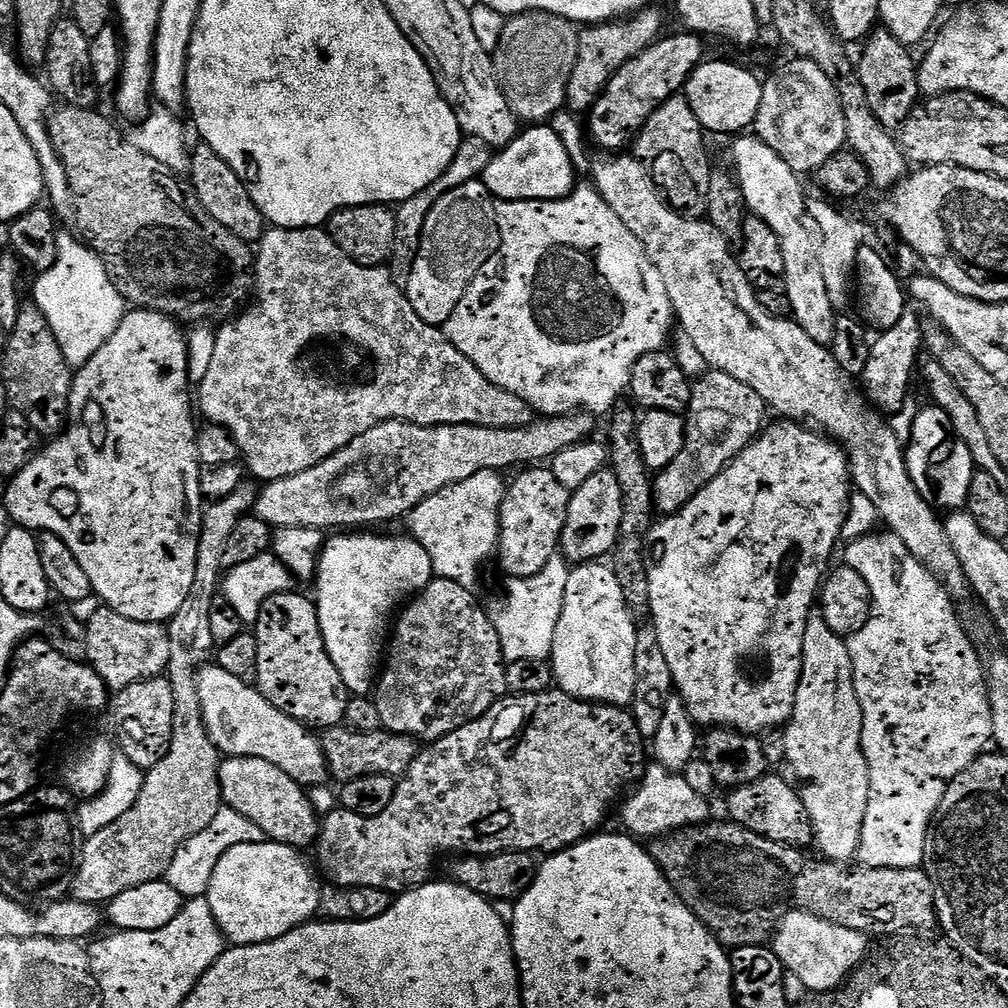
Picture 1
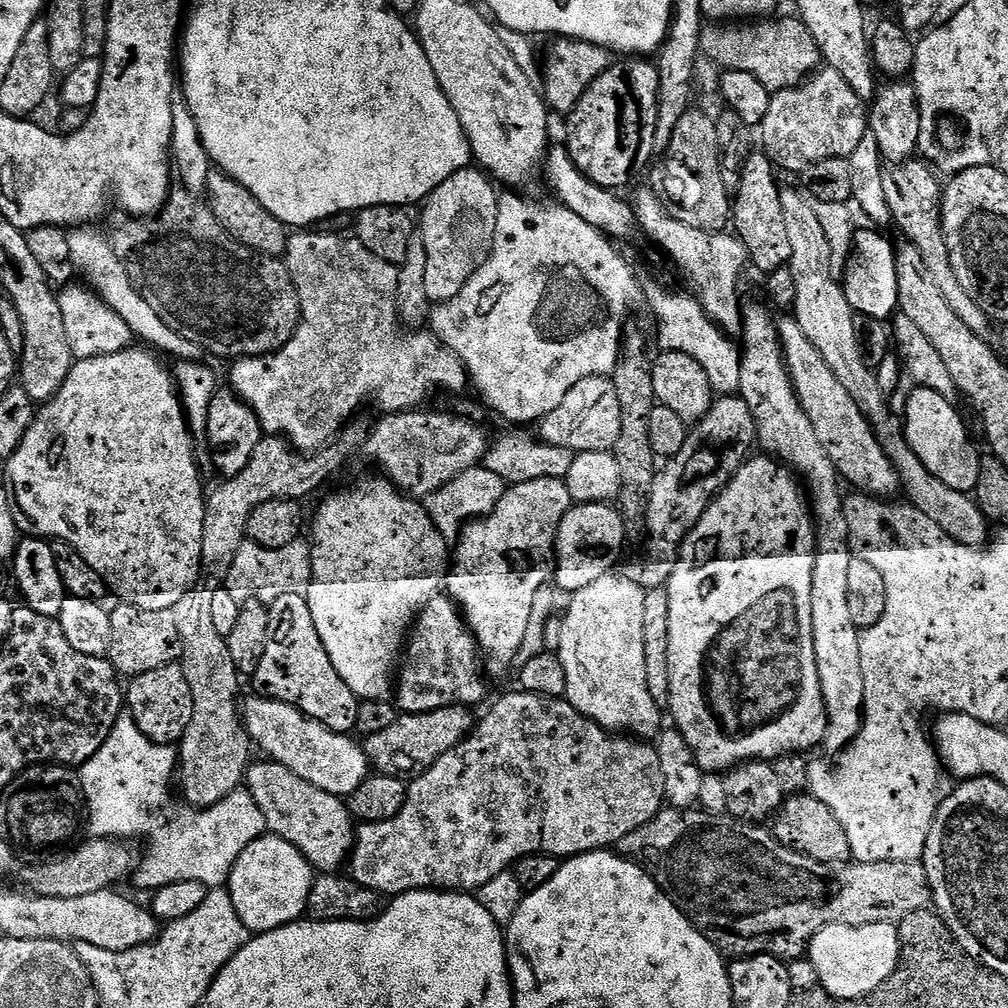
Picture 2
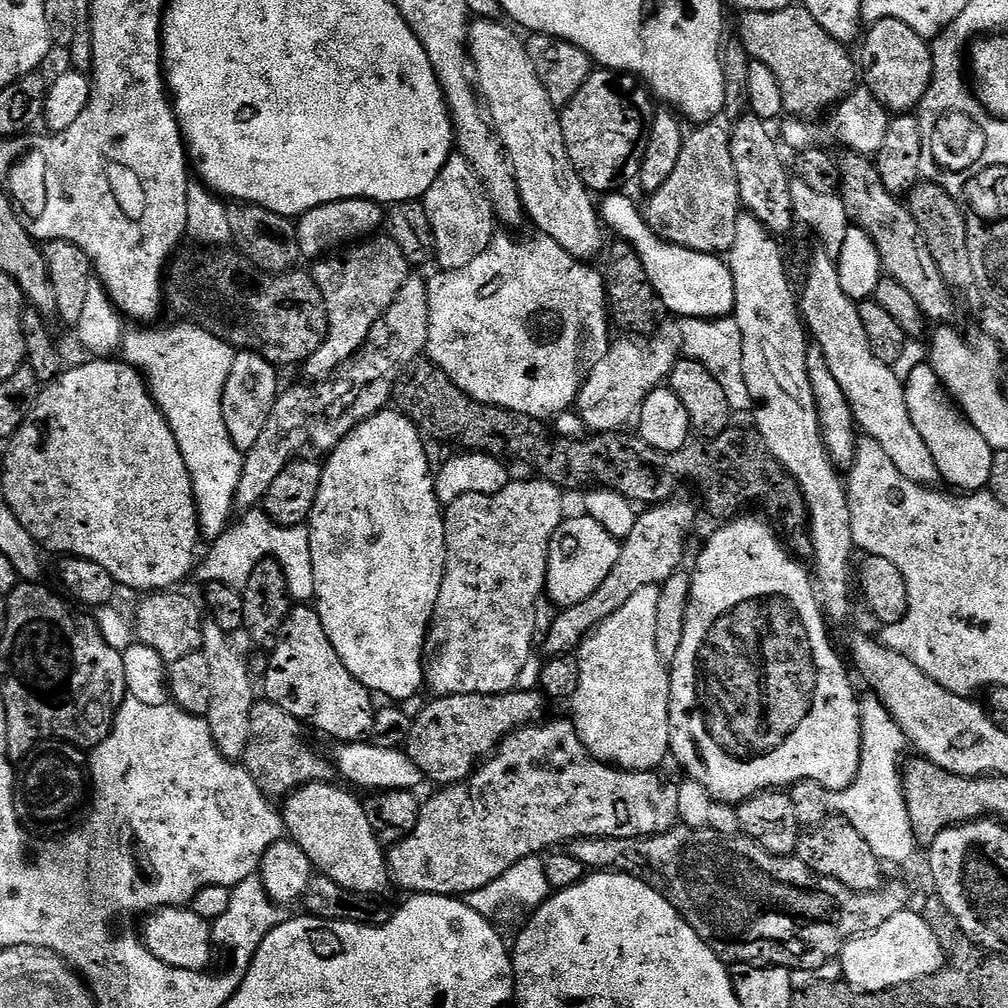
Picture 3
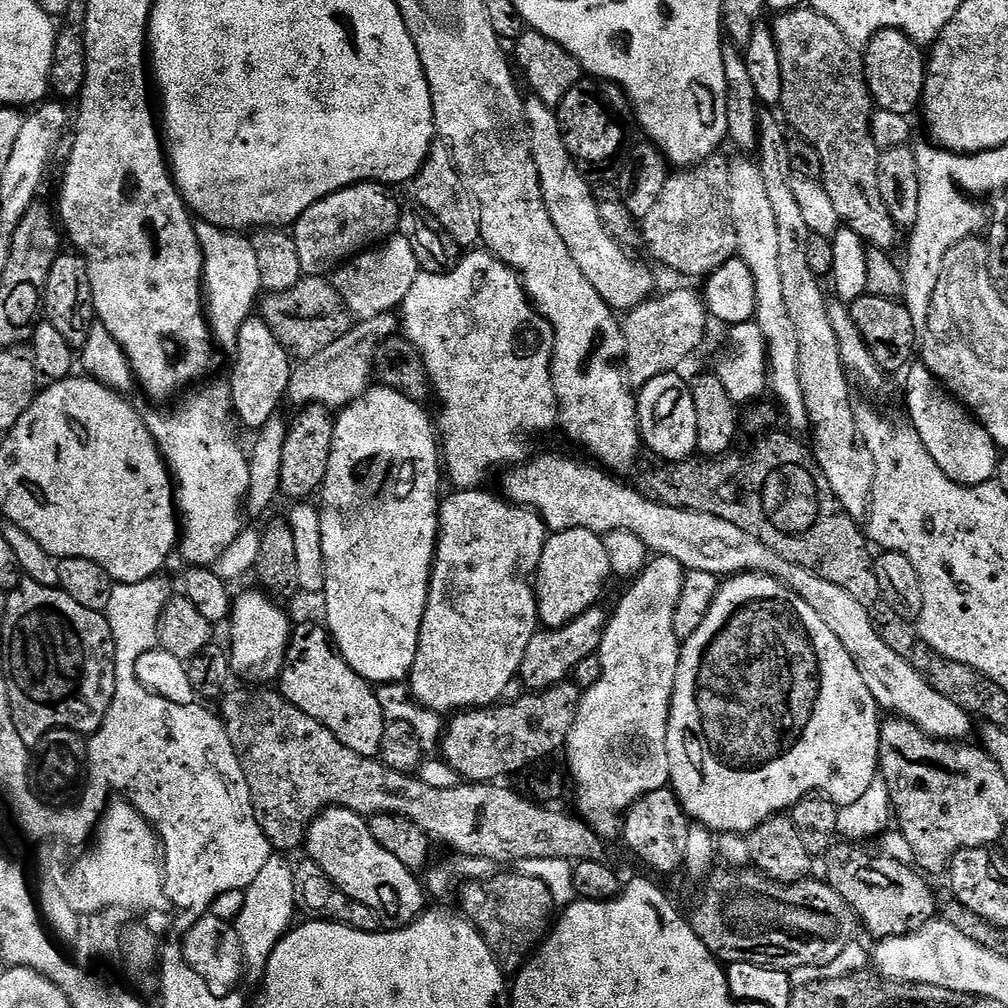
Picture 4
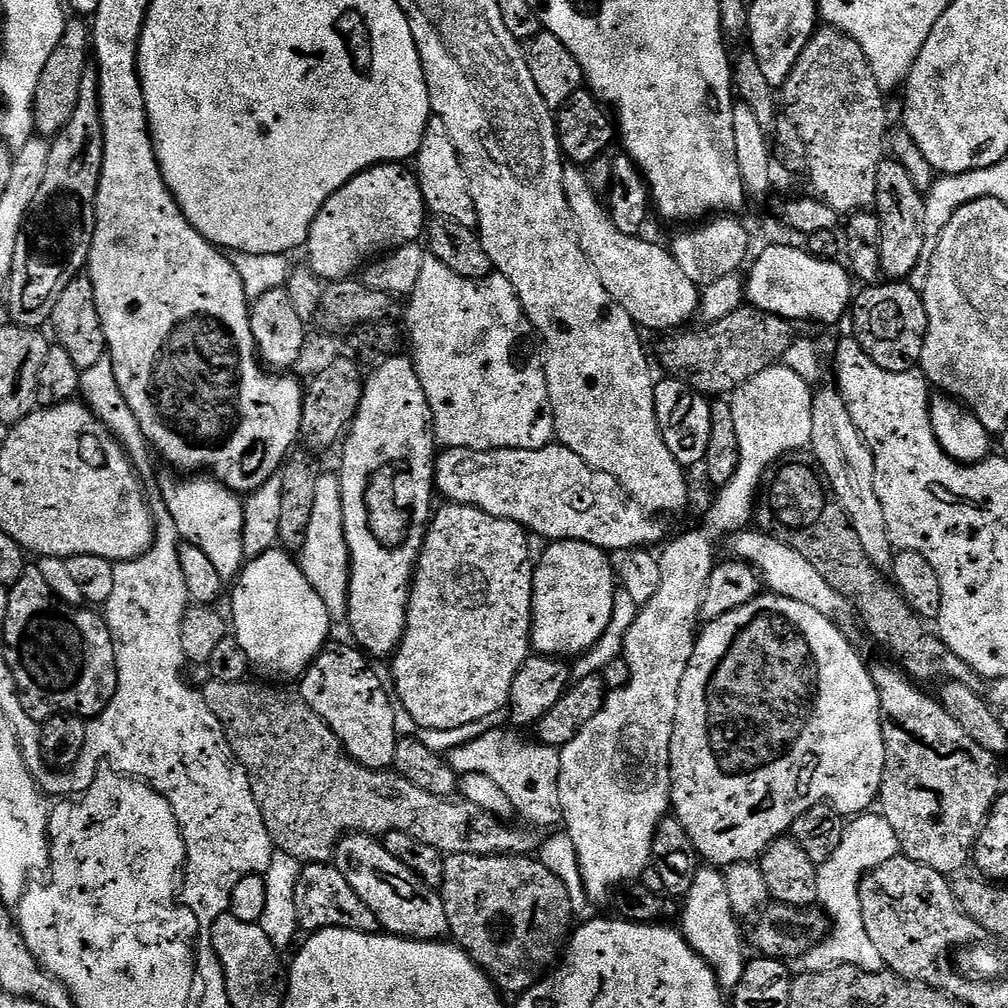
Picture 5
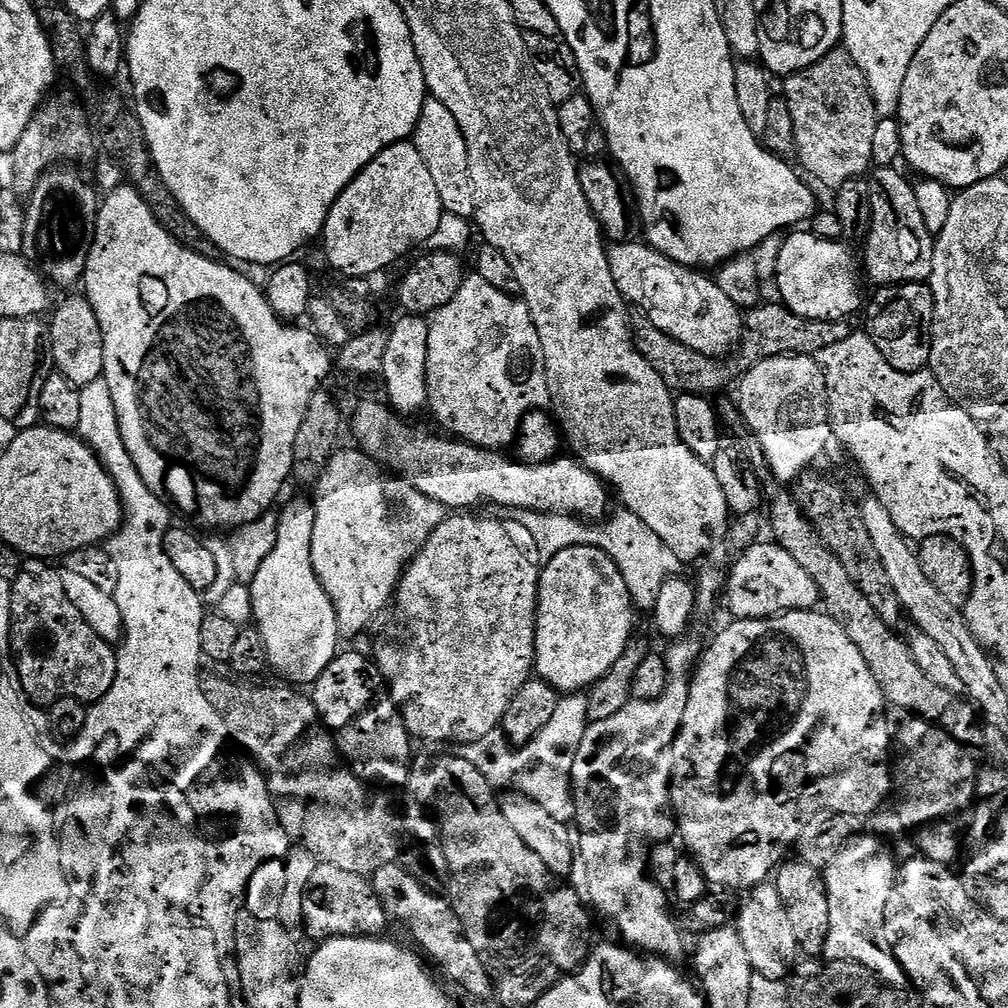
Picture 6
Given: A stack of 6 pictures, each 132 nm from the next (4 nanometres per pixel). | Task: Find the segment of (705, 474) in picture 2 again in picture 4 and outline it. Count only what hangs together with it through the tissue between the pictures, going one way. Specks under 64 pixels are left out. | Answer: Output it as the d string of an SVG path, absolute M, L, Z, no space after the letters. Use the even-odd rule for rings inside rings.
M603 607L587 608L578 618L571 620L561 628L541 627L530 638L530 646L526 646L526 654L522 657L522 666L518 679L524 684L528 692L541 692L550 690L554 686L565 683L573 675L575 667L586 658L597 655L600 651L600 643L604 637L604 631L608 625L609 613L603 612Z

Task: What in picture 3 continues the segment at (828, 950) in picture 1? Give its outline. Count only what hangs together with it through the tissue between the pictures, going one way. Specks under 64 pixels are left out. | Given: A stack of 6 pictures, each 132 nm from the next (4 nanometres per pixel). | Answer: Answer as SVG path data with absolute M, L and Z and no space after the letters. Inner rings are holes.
M913 910L894 914L890 922L882 922L878 930L866 936L855 936L840 951L838 961L843 983L858 992L885 992L894 986L909 984L933 976L946 964L946 952L932 928Z

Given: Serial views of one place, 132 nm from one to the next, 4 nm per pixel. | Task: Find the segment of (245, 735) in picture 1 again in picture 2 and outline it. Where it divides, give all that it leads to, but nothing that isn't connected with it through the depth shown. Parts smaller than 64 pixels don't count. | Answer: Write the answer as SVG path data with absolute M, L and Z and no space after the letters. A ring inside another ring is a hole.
M252 694L245 704L243 701L242 719L248 739L268 755L265 757L270 758L271 763L286 766L286 770L298 774L298 778L306 778L310 786L326 790L326 794L350 797L370 775L369 758L363 747L352 741L351 735L330 730L322 726L322 722L311 720L304 712L281 700L268 700Z

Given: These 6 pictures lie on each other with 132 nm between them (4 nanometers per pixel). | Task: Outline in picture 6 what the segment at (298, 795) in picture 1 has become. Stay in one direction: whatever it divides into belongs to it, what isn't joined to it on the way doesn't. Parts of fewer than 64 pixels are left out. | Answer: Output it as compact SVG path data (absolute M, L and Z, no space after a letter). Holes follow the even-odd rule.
M399 863L382 866L372 873L370 879L385 912L420 943L419 951L429 961L432 959L458 987L465 988L470 995L477 996L480 1000L493 995L492 980L486 974L486 966L482 966L478 950L470 946L451 903L443 895L426 891L414 877L406 874L406 870Z

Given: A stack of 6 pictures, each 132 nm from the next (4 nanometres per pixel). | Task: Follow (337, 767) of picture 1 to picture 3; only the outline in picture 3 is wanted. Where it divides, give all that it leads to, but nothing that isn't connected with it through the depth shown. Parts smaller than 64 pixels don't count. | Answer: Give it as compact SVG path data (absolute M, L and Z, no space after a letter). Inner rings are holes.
M513 690L500 696L477 692L436 696L429 699L422 712L413 719L406 753L414 766L418 766L425 781L433 780L436 786L459 784L472 775L481 761L495 752L506 736L537 723L545 715L544 702L545 697L536 690Z

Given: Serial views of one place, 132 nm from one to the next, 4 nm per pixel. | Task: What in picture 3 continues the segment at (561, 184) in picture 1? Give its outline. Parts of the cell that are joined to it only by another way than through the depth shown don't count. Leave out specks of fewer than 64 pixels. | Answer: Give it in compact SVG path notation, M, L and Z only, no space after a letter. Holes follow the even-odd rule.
M607 193L598 211L601 223L616 234L617 239L629 243L635 250L659 303L678 315L678 318L706 320L731 317L736 311L734 302L734 278L727 263L711 252L687 250L674 243L666 243L654 234L647 217L627 193Z

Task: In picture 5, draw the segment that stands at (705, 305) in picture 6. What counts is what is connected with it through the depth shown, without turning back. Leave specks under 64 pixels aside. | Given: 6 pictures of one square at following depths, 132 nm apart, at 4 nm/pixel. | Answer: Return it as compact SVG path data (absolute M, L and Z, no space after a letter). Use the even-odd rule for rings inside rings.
M565 167L564 189L566 198L570 202L572 217L576 220L576 228L580 232L580 245L586 258L590 258L590 266L594 266L598 278L602 278L602 286L606 286L610 298L614 298L614 302L618 302L618 306L622 306L626 310L626 314L630 314L630 318L637 326L644 330L647 328L676 330L684 326L679 326L679 324L686 323L692 315L695 317L699 313L701 289L694 282L690 282L690 278L686 278L685 272L678 267L678 262L674 262L671 251L665 245L663 248L662 245L655 244L652 240L622 234L622 230L618 230L618 226L614 226L612 217L606 211L601 197L597 196L586 182L583 167Z

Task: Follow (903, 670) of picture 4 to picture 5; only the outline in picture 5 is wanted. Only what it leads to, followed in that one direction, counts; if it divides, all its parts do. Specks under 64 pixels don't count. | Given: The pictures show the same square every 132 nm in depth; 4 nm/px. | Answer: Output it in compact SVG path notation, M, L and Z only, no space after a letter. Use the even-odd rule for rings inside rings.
M559 442L550 443L542 450L495 448L489 452L479 452L469 448L445 448L436 457L434 488L439 495L441 492L445 496L445 501L469 504L494 518L513 520L529 533L537 532L545 536L548 542L577 540L615 554L643 549L652 546L650 544L659 545L665 539L664 528L656 521L659 519L645 512L617 480L605 472L595 472L590 465L582 462L582 458L578 458L578 454L574 454L574 450L565 448ZM740 530L731 537L731 555L745 564L752 565L771 595L785 596L794 602L802 602L802 606L814 606L818 614L833 620L849 638L856 638L856 635L862 632L858 623L858 613L850 601L838 594L838 590L834 590L834 586L830 586L830 582L826 582L826 578L822 578L822 574L818 574L818 570L814 570L814 566L806 558L802 558L802 554L798 554L798 550L783 544L778 538L769 536L767 531L752 531Z

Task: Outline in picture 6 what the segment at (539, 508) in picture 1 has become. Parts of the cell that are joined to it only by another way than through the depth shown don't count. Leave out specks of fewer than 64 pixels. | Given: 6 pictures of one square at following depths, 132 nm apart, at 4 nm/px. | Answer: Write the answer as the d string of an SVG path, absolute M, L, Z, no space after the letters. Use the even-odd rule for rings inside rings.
M448 514L445 515L441 524L436 527L434 534L430 534L430 538L422 546L422 550L416 557L413 558L412 563L404 569L403 576L400 577L400 585L396 588L394 597L394 609L396 613L392 616L392 625L384 632L384 637L376 644L376 653L374 659L380 673L384 675L384 683L388 685L388 690L392 694L393 700L397 705L402 706L402 715L404 718L404 725L408 728L408 735L415 738L417 741L429 740L432 744L445 744L451 746L454 744L469 744L470 742L478 742L478 738L486 738L486 734L497 731L504 723L504 715L510 706L510 702L514 698L514 694L518 694L518 690L522 690L522 686L530 679L534 672L534 665L536 663L536 595L540 589L540 568L535 564L518 545L512 541L512 536L499 524L496 520L491 520L488 516L472 516L476 514Z

